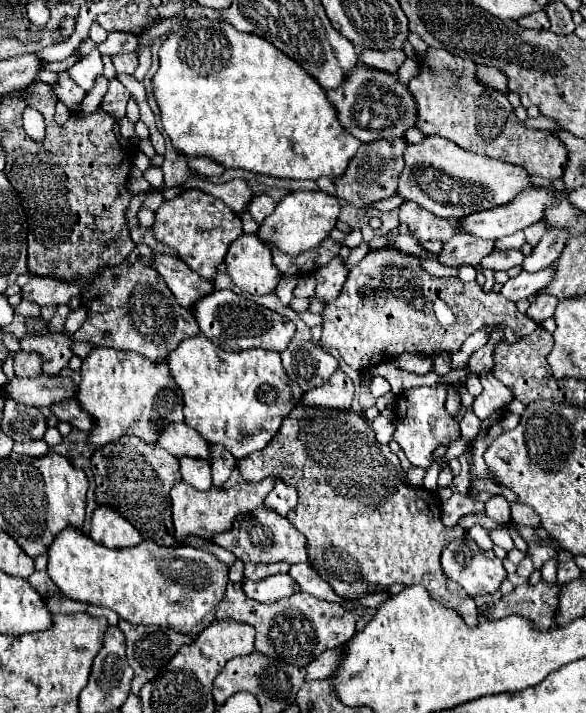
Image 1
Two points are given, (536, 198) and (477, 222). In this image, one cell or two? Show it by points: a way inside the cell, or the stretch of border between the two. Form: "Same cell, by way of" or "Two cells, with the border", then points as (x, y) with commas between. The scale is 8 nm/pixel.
Same cell, by way of (482, 216)

